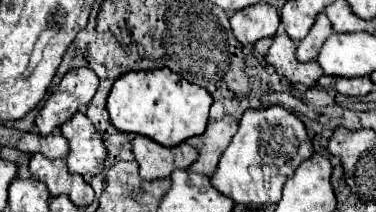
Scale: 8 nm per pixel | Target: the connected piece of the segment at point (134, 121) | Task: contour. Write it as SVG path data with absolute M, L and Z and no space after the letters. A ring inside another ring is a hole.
M164 67L152 71L130 71L116 79L106 101L106 111L118 131L146 135L164 147L176 147L186 139L204 133L210 105L212 97L206 89L184 81L180 75Z

